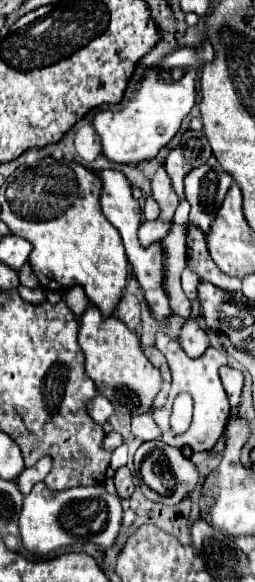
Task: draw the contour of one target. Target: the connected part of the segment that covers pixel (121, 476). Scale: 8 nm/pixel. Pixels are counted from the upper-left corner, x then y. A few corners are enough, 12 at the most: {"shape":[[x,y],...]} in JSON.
{"shape":[[126,466],[116,470],[114,486],[120,498],[130,498],[134,480]]}

